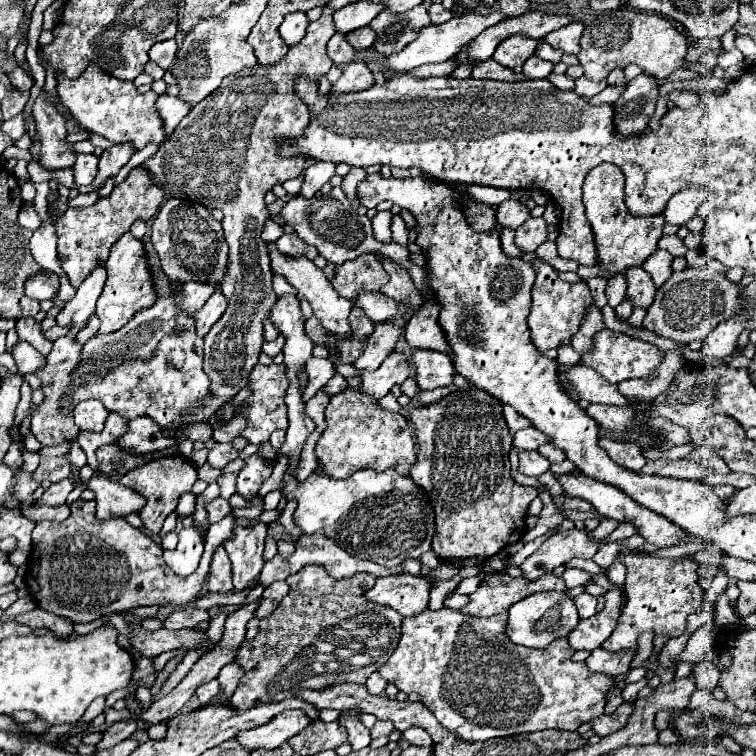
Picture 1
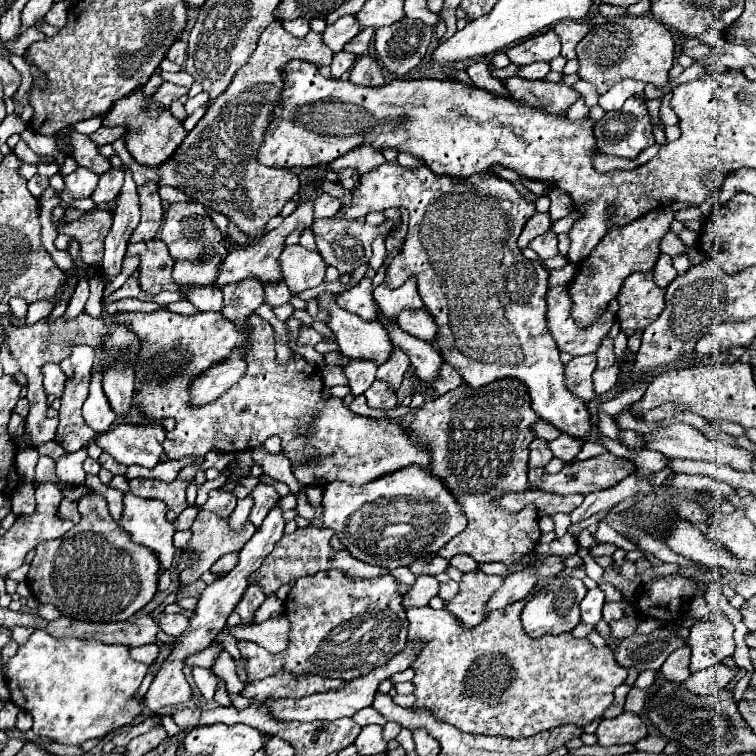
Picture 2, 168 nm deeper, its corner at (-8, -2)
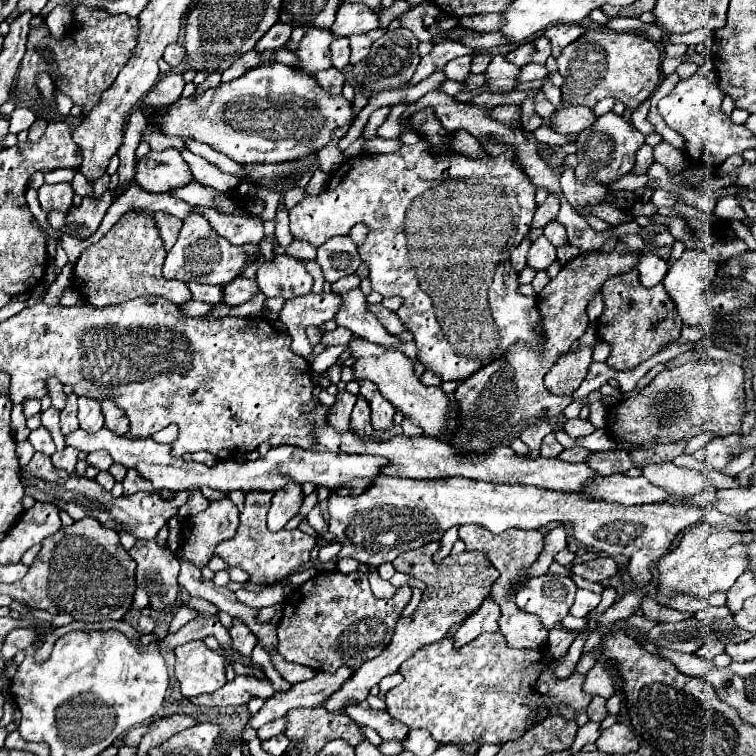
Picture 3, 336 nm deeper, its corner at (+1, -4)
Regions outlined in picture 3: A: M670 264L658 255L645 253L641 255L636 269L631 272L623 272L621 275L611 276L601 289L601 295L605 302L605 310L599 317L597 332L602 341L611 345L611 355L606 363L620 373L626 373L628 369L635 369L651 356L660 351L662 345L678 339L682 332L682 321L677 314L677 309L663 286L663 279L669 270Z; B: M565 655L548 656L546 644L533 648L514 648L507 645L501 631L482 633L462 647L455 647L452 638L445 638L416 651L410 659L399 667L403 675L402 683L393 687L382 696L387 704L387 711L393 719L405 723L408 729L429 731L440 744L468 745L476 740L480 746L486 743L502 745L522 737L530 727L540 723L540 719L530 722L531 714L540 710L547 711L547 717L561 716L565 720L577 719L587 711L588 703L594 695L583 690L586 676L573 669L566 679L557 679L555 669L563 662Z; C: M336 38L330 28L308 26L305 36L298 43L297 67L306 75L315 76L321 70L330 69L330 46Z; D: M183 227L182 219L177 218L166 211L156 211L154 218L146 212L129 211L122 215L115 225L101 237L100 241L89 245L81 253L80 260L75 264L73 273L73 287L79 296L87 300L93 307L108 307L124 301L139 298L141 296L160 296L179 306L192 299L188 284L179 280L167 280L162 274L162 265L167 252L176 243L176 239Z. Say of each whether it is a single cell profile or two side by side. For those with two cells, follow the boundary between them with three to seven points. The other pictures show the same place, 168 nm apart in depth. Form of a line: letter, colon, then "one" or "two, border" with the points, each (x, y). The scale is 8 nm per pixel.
A: two, border (636, 269), (638, 280), (644, 286), (650, 287), (662, 282)
B: one
C: one
D: two, border (154, 218), (158, 235), (166, 252)

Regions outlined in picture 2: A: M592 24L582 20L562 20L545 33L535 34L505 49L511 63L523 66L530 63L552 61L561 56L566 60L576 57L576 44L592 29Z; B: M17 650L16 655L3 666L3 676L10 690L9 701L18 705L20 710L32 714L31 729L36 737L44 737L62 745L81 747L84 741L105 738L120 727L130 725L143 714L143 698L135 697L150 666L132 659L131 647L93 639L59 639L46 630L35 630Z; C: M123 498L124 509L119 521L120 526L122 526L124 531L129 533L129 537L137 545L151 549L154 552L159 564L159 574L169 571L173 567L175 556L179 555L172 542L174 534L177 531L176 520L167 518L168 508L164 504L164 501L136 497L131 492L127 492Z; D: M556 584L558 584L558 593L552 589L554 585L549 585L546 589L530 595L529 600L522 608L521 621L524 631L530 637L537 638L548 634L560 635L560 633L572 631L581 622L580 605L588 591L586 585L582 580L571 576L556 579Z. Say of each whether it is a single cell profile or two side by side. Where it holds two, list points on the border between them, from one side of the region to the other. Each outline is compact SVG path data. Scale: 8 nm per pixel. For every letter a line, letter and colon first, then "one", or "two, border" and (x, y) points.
A: two, border (552, 27), (560, 41), (561, 55)
B: one
C: one
D: one

